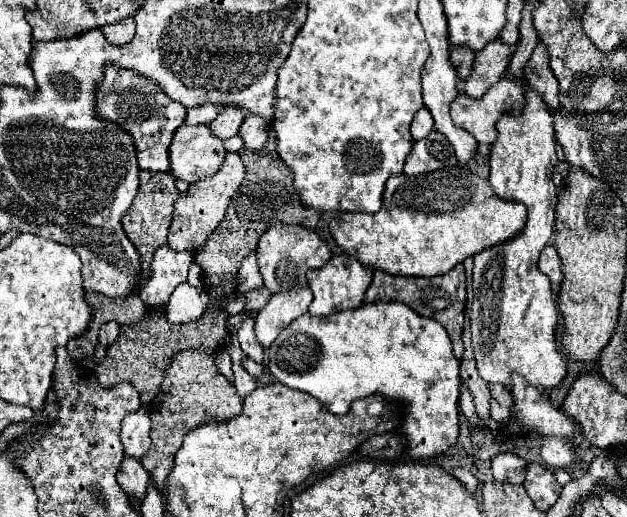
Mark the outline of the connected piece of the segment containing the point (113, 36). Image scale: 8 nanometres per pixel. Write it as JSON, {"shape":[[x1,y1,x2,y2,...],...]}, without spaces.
{"shape":[[125,18,125,20,119,20,115,24,107,24,107,26,101,26,99,28,105,38,115,44,115,46,123,46,127,42,131,42,131,38,135,36,135,20,133,18]]}

